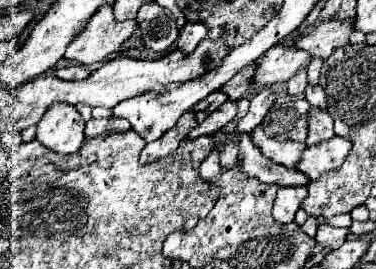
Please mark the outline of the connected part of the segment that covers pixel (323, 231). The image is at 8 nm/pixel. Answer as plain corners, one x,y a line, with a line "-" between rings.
319,224
317,228
317,248
339,248
346,240
348,229
346,228
333,228
329,224

